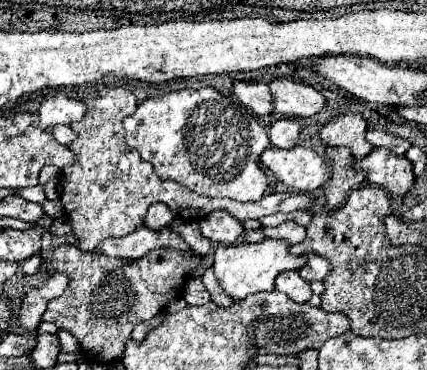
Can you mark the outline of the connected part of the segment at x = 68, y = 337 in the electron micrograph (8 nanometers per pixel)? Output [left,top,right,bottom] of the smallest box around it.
[57,329,80,353]

